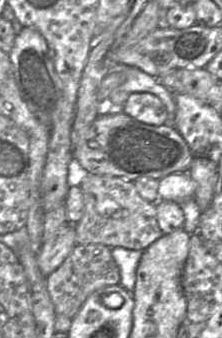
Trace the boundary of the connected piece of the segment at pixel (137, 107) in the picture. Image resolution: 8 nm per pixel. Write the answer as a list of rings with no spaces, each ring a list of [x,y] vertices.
[[[132,93],[123,104],[123,112],[150,125],[169,123],[169,114],[162,101],[151,93]]]

